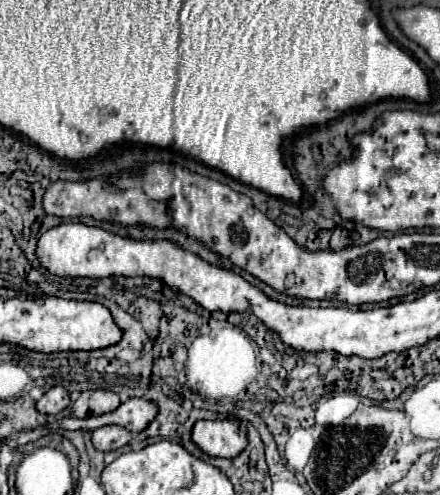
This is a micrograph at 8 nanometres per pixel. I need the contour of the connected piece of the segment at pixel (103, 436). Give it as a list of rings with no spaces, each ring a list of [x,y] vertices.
[[[102,426],[92,432],[94,446],[104,452],[126,446],[130,442],[130,438],[132,438],[132,432],[126,430],[124,426]]]

